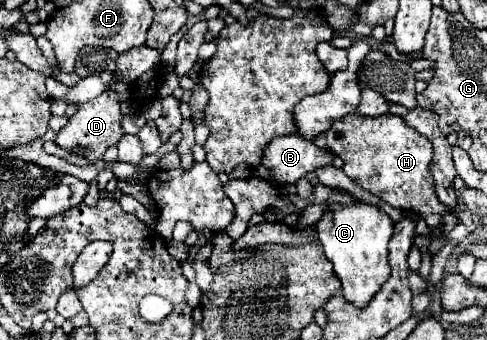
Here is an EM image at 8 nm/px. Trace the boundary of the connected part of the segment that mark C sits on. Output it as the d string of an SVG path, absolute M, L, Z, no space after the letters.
M354 201L354 205L328 203L328 213L316 223L326 259L334 265L334 273L342 281L342 295L356 307L368 305L390 277L388 243L394 231L394 221L376 205Z

